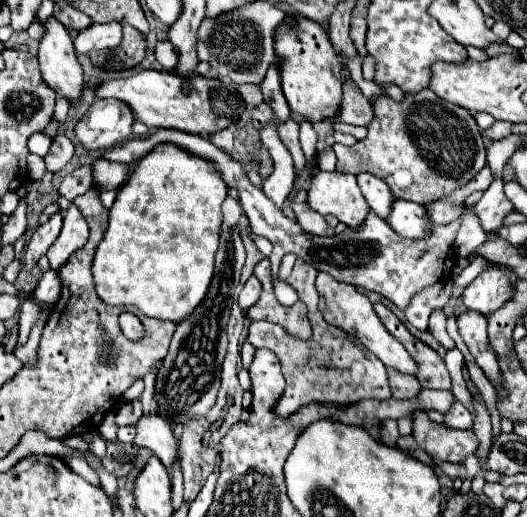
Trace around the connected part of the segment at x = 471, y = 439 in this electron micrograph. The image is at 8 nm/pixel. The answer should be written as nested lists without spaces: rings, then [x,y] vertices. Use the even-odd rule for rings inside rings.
[[[416,411],[412,435],[428,455],[450,463],[462,463],[478,447],[478,437],[472,431],[446,429],[432,423],[424,411]]]

